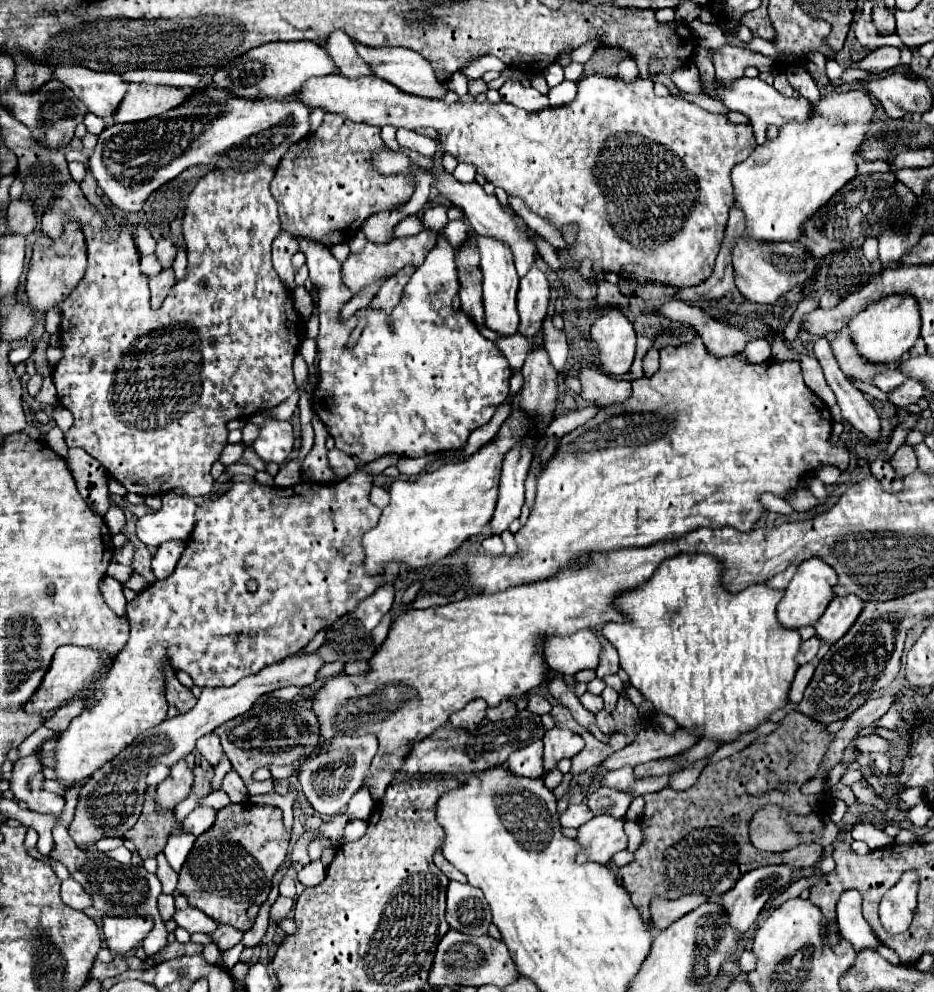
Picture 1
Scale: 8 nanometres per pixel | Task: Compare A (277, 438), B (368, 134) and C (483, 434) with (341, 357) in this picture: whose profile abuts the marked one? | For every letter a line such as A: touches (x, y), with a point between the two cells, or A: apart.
A: apart
B: touches (313, 240)
C: touches (485, 423)

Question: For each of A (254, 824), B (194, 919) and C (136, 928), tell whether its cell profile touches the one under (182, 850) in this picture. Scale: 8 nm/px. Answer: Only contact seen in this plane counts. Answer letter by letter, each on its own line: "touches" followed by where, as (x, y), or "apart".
A: touches (187, 855)
B: apart
C: apart

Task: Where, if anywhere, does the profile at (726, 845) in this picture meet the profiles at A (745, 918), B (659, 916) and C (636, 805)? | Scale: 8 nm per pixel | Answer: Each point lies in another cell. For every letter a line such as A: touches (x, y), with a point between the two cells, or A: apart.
A: touches (753, 869)
B: touches (672, 898)
C: touches (643, 809)

